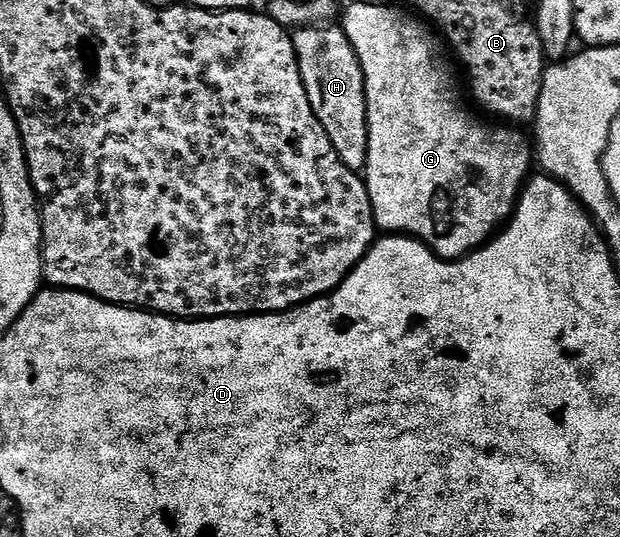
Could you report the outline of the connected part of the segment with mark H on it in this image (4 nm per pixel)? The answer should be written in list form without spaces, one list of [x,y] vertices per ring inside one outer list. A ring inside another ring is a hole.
[[[313,26],[297,28],[292,45],[298,58],[302,82],[310,98],[310,106],[340,161],[354,173],[363,173],[368,157],[368,111],[362,66],[350,46],[343,27]]]

